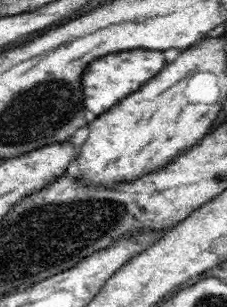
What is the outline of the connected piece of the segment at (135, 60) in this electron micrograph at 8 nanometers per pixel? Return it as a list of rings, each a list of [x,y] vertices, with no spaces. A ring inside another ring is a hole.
[[[122,50],[90,62],[90,66],[86,68],[86,74],[82,76],[82,88],[84,88],[88,110],[92,110],[94,114],[102,114],[110,110],[122,98],[136,92],[150,78],[154,78],[164,68],[164,64],[166,64],[164,54],[158,50]]]

